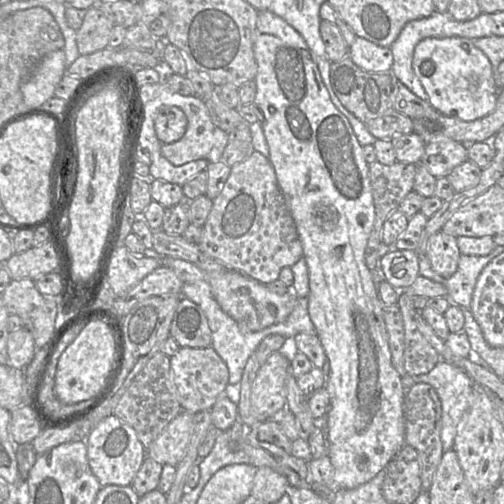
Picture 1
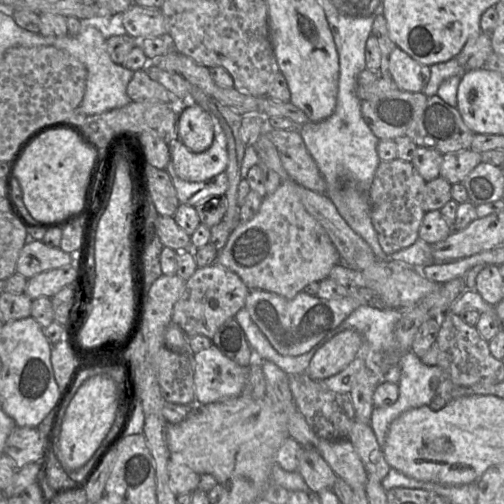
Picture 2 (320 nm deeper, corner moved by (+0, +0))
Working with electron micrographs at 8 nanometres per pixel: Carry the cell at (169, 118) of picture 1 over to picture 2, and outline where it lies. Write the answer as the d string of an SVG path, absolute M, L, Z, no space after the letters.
M187 102L180 108L177 139L194 153L205 152L213 143L214 129L210 114L196 103Z

